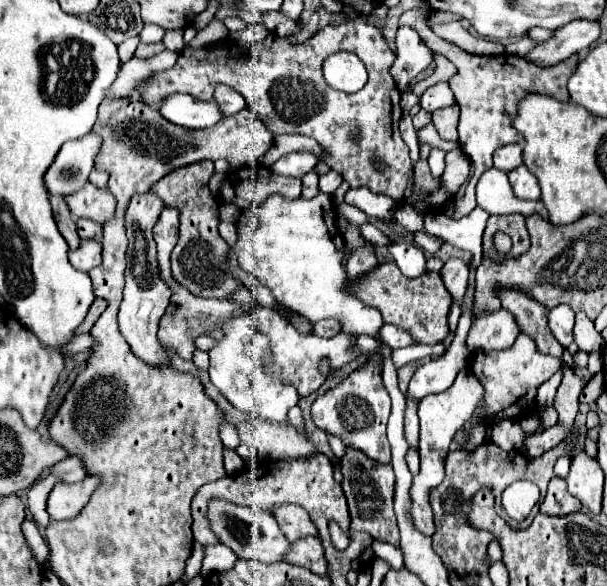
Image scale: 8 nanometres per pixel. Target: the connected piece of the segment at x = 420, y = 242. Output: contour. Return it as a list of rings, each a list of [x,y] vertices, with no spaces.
[[[417,232],[413,236],[413,242],[421,248],[421,250],[427,250],[429,254],[435,254],[441,246],[443,246],[443,240],[441,238],[433,238],[433,236],[427,236],[423,232]]]

